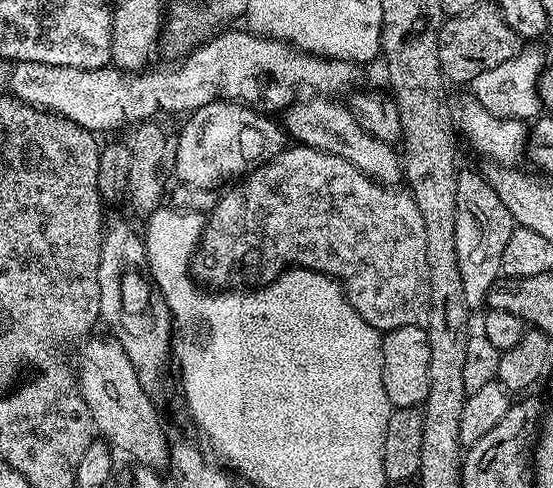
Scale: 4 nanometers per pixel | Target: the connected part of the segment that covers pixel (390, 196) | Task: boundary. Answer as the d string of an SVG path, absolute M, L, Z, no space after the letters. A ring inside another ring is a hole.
M301 144L288 146L275 158L258 164L229 189L207 215L201 245L193 257L191 270L198 284L229 289L244 271L261 279L257 281L269 281L278 274L277 262L281 262L285 263L281 265L306 267L336 279L355 313L376 331L384 333L403 325L425 324L429 316L427 229L412 195L375 182L335 154Z

